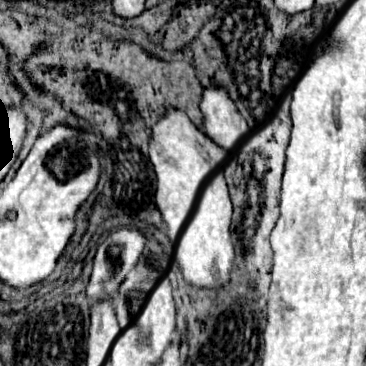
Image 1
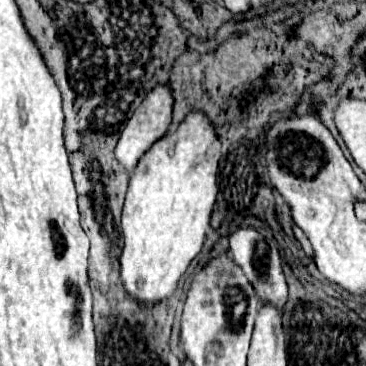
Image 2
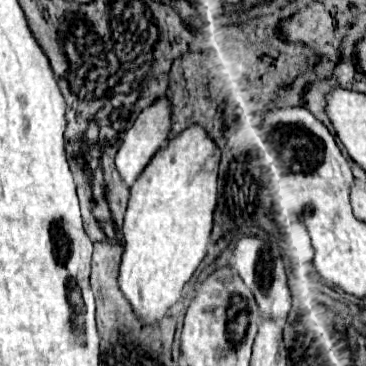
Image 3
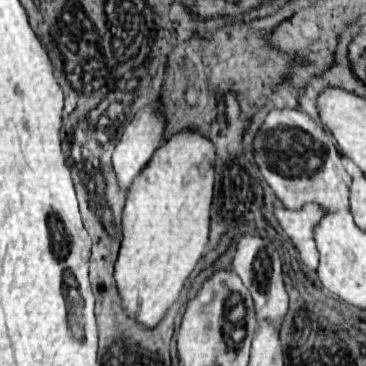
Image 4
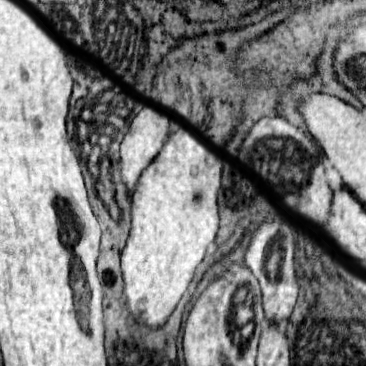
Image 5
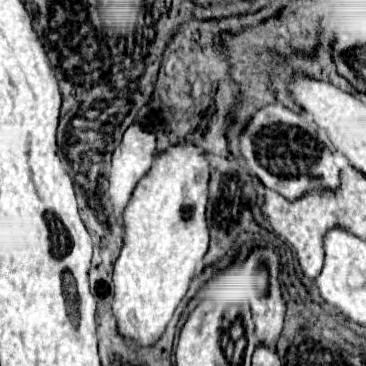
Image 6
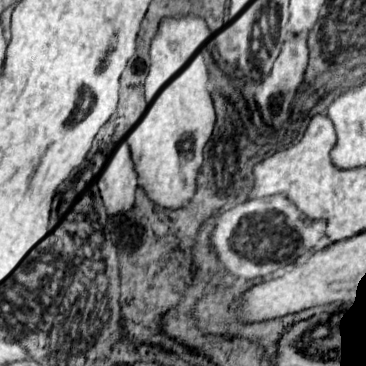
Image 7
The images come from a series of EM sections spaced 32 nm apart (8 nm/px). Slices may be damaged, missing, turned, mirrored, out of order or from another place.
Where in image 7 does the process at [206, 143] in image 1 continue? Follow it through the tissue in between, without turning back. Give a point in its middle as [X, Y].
[173, 117]

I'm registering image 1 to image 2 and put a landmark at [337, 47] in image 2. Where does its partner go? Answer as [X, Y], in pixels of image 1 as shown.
[32, 50]

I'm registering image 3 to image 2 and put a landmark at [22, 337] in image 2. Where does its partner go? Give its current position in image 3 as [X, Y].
[24, 342]

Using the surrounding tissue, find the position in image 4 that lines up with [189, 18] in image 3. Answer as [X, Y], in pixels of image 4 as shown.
[187, 13]

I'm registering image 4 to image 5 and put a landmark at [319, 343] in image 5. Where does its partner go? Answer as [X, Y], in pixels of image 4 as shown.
[312, 353]

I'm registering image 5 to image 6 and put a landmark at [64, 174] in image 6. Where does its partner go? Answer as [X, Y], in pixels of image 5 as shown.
[73, 162]

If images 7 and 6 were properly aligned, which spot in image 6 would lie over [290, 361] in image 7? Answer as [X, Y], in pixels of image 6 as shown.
[337, 36]

